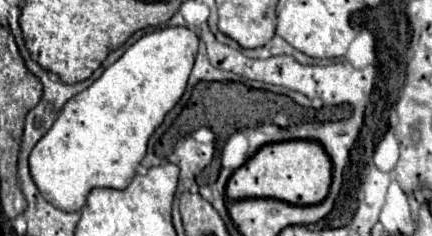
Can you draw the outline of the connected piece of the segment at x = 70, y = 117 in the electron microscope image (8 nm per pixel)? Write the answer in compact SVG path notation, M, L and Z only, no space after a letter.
M185 26L161 28L141 36L115 64L111 64L87 90L73 96L57 114L49 132L35 144L29 156L29 168L39 192L55 208L77 212L85 206L93 188L127 188L135 176L145 152L147 142L155 128L165 120L167 112L181 100L193 60L197 56L197 34Z

